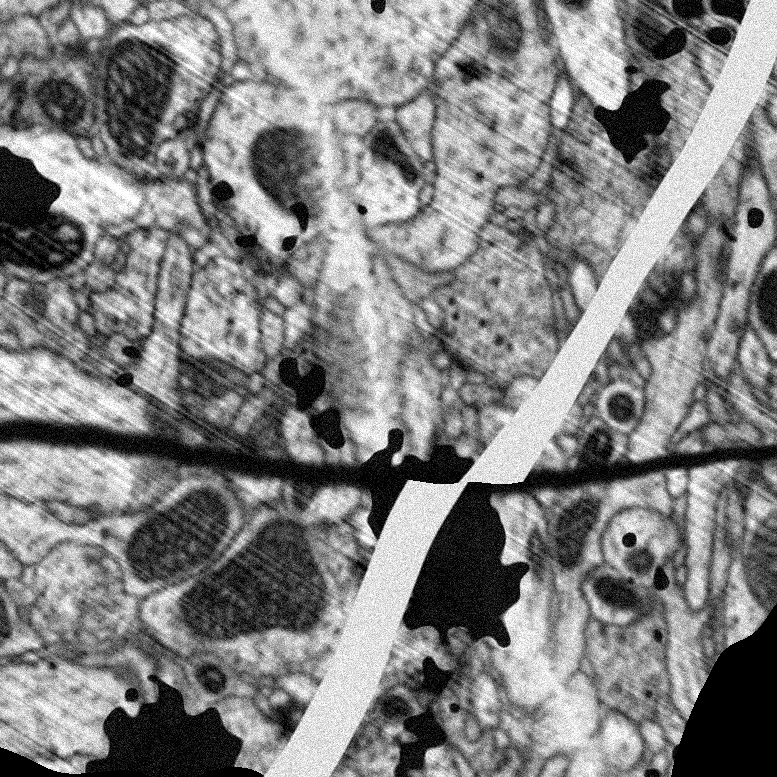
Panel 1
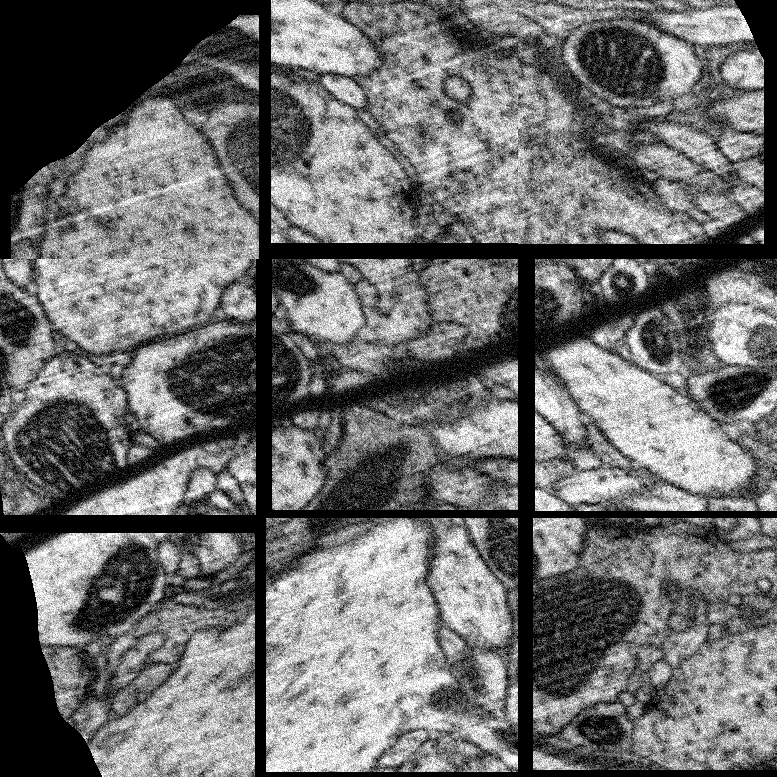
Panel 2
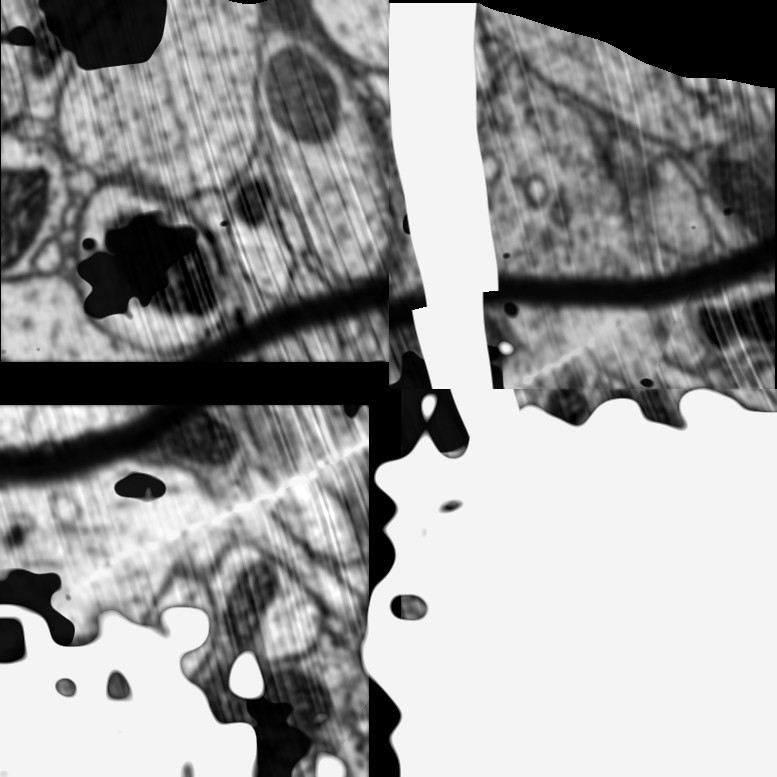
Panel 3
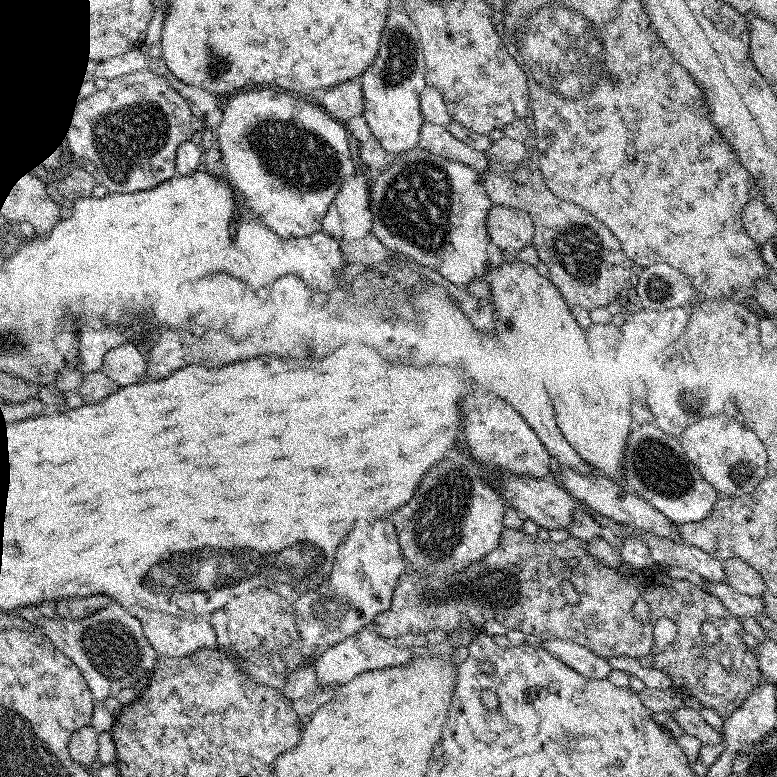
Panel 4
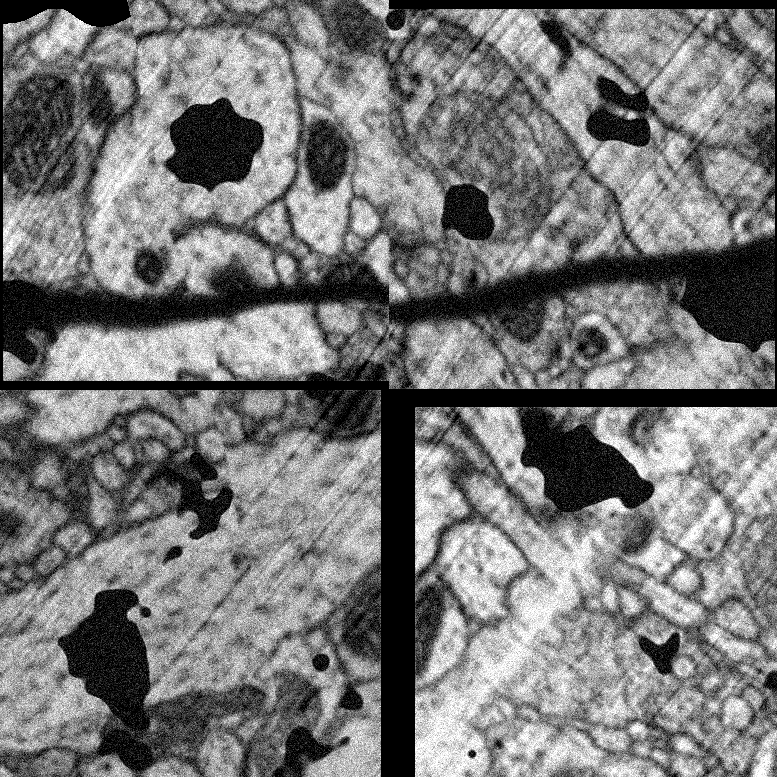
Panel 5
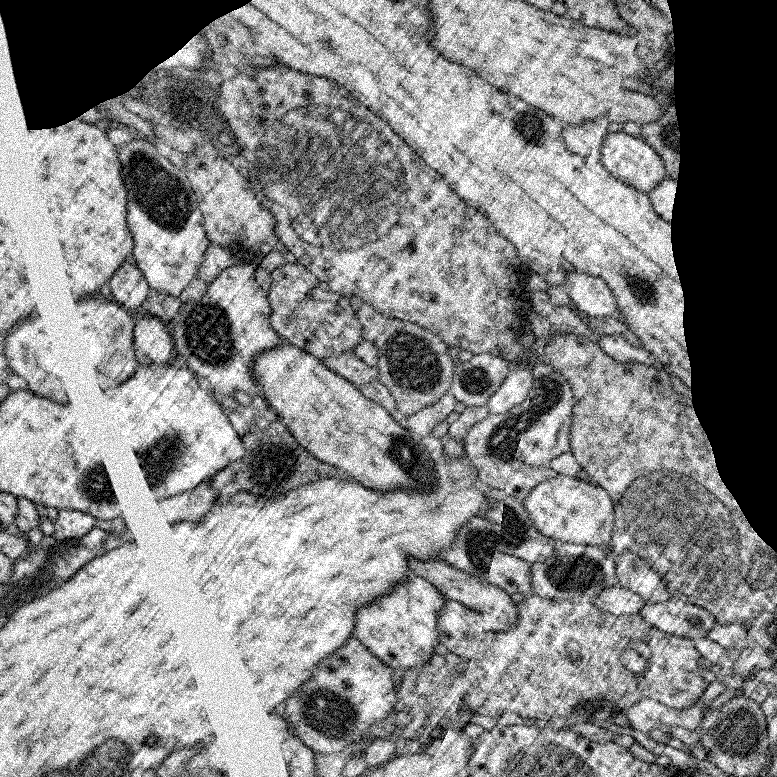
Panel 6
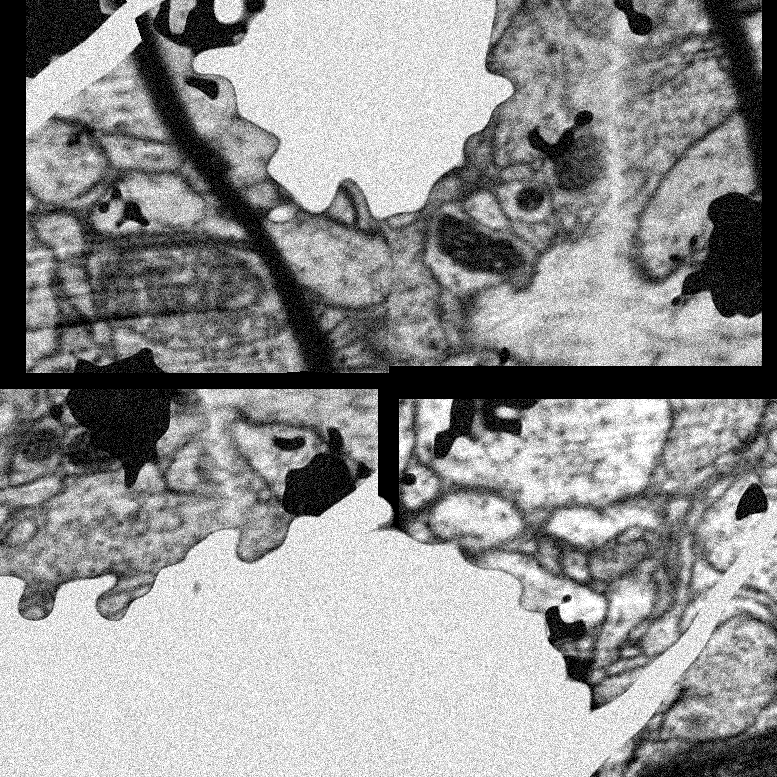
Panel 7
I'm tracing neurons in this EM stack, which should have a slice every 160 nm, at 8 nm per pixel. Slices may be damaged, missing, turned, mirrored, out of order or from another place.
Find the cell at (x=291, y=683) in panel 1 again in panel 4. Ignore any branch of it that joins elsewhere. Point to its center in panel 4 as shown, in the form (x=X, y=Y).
(x=574, y=657)

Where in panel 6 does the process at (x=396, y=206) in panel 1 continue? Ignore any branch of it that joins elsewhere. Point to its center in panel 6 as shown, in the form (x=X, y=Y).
(x=169, y=243)

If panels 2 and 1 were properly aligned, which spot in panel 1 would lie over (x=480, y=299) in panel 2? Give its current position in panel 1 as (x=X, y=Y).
(x=490, y=286)

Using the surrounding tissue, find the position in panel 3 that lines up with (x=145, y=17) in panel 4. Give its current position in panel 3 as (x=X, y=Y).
(x=33, y=98)

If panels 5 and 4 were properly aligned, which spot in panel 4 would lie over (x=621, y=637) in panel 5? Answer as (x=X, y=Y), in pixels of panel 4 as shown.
(x=627, y=572)

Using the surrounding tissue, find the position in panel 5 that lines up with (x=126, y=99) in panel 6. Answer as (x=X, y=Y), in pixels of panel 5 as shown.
(x=302, y=28)

